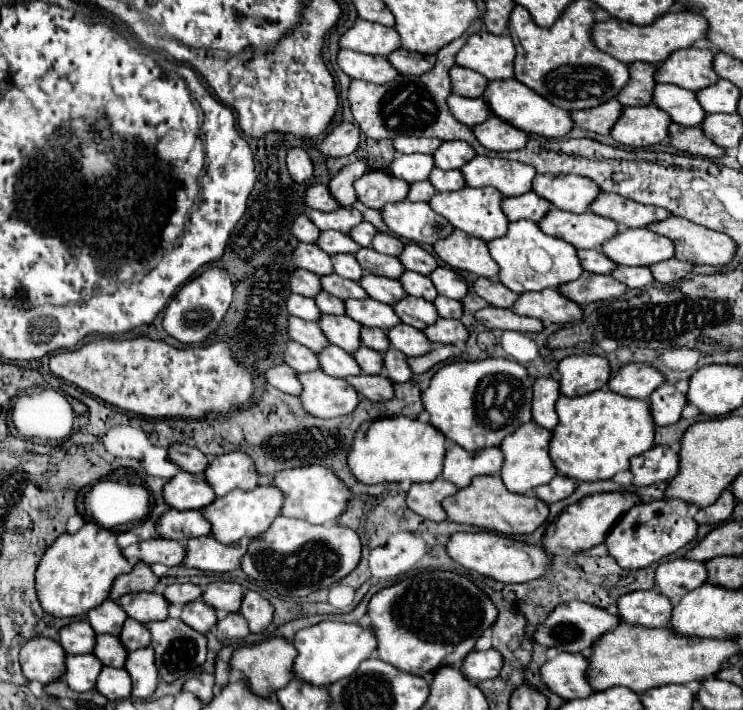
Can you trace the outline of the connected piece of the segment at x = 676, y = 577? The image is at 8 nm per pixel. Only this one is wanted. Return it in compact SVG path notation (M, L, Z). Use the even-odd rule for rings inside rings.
M674 559L658 565L656 585L668 599L680 599L706 581L706 565L690 559Z

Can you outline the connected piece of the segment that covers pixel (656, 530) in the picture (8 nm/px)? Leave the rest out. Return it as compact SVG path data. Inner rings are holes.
M652 501L652 503L638 503L634 505L608 533L606 547L610 555L622 569L644 569L666 555L682 549L690 541L696 539L696 521L688 513L688 503L684 501Z

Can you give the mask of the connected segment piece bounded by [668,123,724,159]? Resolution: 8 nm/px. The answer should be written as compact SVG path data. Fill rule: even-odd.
M672 123L668 129L670 129L670 143L678 151L684 151L696 157L710 157L710 159L724 155L724 149L714 145L710 139L706 139L700 127L680 127Z

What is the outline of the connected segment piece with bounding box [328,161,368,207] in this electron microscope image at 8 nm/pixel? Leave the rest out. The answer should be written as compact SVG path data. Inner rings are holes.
M356 161L352 165L346 165L344 169L340 169L328 183L328 189L332 193L332 197L340 203L340 207L350 207L356 201L356 191L354 191L354 181L360 179L366 171L366 163L364 161Z

